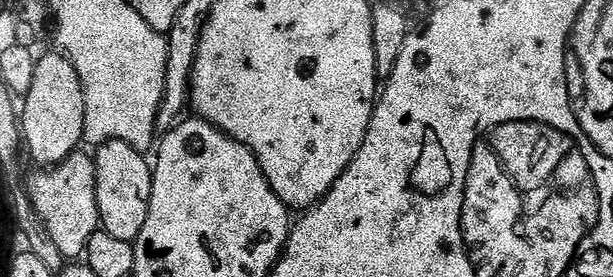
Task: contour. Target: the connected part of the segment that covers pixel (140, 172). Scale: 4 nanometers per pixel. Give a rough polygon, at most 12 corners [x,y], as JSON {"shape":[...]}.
{"shape":[[96,147],[100,229],[136,242],[153,168],[140,149]]}

